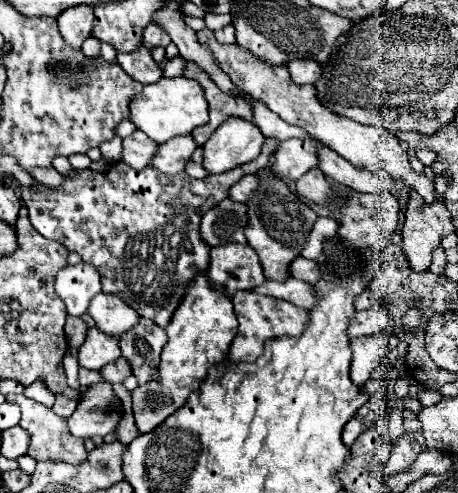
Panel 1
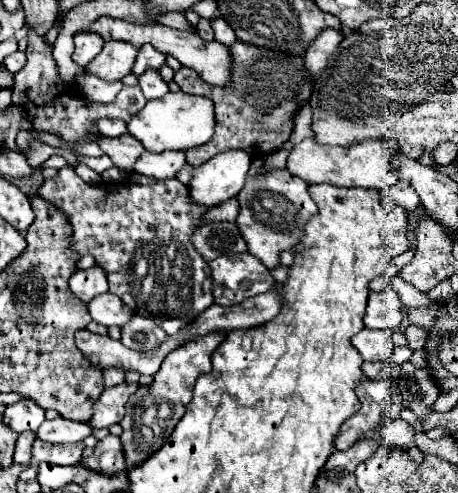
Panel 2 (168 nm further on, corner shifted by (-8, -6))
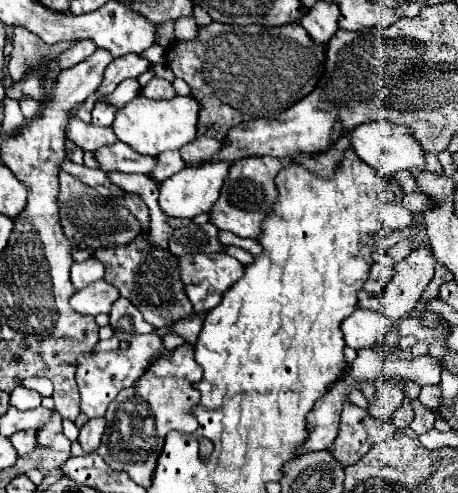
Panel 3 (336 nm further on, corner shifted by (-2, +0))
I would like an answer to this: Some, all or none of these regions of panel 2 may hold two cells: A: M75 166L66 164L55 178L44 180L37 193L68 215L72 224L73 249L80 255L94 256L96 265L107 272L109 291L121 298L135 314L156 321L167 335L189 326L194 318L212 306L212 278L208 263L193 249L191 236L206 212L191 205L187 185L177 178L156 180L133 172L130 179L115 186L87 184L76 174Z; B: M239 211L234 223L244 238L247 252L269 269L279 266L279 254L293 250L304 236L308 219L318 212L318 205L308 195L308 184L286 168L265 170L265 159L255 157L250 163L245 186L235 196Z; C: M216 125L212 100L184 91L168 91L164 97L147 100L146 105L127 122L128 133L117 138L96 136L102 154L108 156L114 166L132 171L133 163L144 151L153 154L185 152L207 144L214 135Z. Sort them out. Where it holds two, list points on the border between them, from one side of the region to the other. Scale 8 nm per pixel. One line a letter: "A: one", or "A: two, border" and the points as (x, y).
A: one
B: one
C: two, border (126, 133), (129, 133), (145, 150)

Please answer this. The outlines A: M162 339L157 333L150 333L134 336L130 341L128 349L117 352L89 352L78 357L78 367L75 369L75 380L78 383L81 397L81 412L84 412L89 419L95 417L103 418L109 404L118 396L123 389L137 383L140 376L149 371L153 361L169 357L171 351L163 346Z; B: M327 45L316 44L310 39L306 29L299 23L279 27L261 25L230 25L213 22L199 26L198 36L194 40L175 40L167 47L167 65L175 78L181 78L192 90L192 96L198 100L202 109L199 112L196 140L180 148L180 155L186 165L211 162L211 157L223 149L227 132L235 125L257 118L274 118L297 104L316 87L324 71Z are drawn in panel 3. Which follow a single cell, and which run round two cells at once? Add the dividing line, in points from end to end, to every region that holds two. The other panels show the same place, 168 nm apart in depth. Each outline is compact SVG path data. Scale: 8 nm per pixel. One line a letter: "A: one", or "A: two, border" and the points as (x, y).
A: one
B: one

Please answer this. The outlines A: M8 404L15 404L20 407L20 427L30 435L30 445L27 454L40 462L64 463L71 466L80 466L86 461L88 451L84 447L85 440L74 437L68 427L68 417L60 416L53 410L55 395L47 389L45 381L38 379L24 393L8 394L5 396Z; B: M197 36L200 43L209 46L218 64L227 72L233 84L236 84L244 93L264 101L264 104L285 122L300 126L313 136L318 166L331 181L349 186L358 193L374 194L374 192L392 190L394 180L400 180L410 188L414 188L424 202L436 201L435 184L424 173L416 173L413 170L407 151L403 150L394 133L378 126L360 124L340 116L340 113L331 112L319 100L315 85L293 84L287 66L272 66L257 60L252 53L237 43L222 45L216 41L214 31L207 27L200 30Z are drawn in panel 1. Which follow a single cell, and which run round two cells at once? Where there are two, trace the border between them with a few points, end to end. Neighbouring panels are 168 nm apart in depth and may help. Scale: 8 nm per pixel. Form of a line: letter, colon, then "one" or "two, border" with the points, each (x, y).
A: two, border (22, 394), (37, 401), (52, 407)
B: two, border (314, 140), (317, 139), (334, 149), (357, 167), (375, 174), (385, 171), (393, 180)

